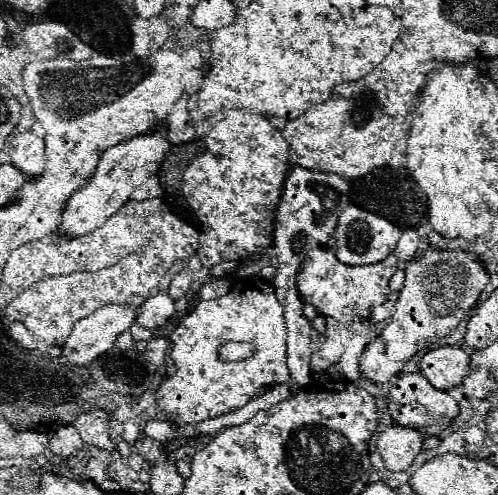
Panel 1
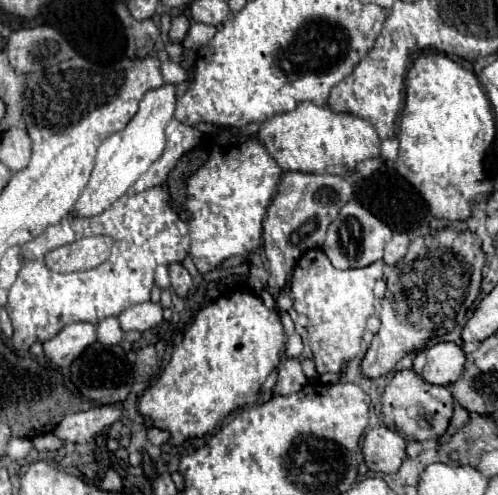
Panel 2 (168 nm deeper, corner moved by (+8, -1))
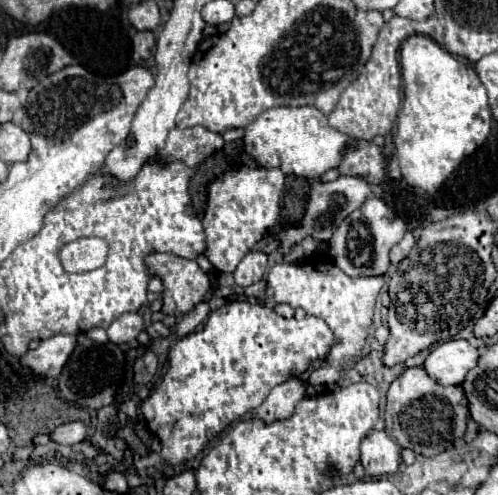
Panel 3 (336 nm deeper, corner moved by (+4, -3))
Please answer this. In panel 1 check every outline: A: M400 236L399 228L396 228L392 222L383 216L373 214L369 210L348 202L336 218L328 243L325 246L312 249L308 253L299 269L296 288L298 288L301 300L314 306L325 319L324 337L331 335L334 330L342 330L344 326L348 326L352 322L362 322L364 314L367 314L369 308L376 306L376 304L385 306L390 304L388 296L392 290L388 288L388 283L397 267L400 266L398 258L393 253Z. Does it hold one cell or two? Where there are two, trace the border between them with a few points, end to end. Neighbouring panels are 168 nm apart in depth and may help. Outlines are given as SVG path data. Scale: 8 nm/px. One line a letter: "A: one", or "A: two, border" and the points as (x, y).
A: two, border (324, 247), (340, 261), (348, 264), (374, 263), (392, 253)

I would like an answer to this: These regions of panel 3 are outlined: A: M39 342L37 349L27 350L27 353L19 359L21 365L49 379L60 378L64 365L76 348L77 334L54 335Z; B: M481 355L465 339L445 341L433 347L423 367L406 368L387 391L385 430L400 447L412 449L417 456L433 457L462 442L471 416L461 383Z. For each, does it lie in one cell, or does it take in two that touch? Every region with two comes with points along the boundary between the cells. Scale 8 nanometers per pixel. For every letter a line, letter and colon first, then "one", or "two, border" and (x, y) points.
A: one
B: two, border (423, 367), (427, 374), (437, 382), (445, 385), (460, 385)

